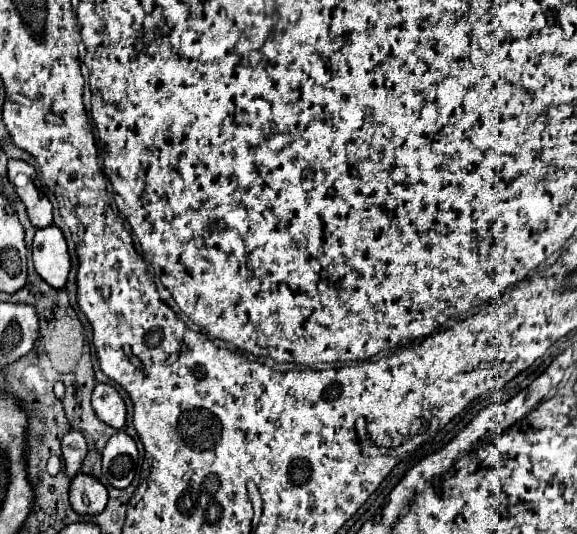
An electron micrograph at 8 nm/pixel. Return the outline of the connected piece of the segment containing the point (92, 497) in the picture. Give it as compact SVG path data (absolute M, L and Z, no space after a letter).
M77 473L71 479L71 487L69 487L69 499L71 505L77 513L85 515L97 515L105 509L107 505L107 489L105 485L95 479L93 475L87 473Z

